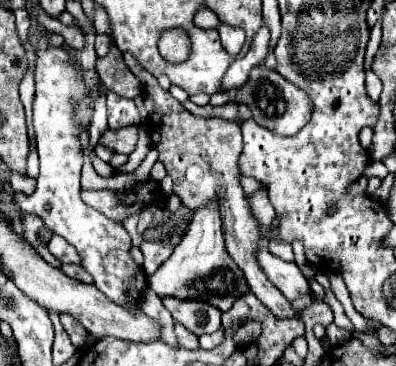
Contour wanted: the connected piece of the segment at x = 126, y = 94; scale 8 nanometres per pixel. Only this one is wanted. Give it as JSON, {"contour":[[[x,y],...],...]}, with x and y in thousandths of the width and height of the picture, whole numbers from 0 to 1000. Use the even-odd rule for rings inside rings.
{"contour":[[[280,115],[270,153],[245,158],[240,186],[245,186],[260,230],[270,235],[270,246],[280,246],[311,268],[346,268],[356,257],[356,230],[316,180],[311,148],[306,148],[306,137],[290,131],[290,115]]]}

